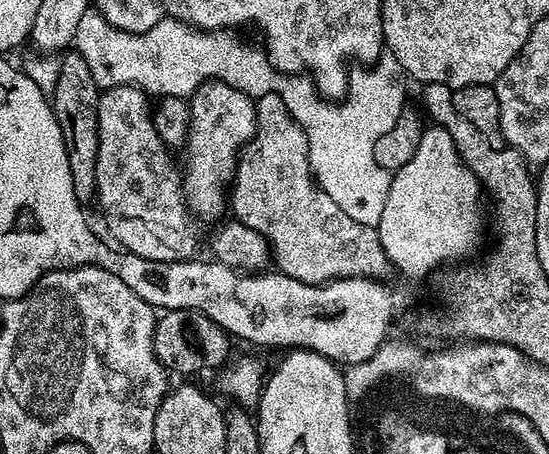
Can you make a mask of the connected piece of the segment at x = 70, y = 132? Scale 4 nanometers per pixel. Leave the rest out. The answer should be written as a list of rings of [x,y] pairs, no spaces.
[[[65,51],[58,61],[60,77],[57,80],[57,88],[50,95],[52,113],[55,114],[58,126],[62,130],[72,177],[78,181],[81,189],[91,189],[99,150],[98,102],[101,89],[97,87],[90,68],[78,51]]]

